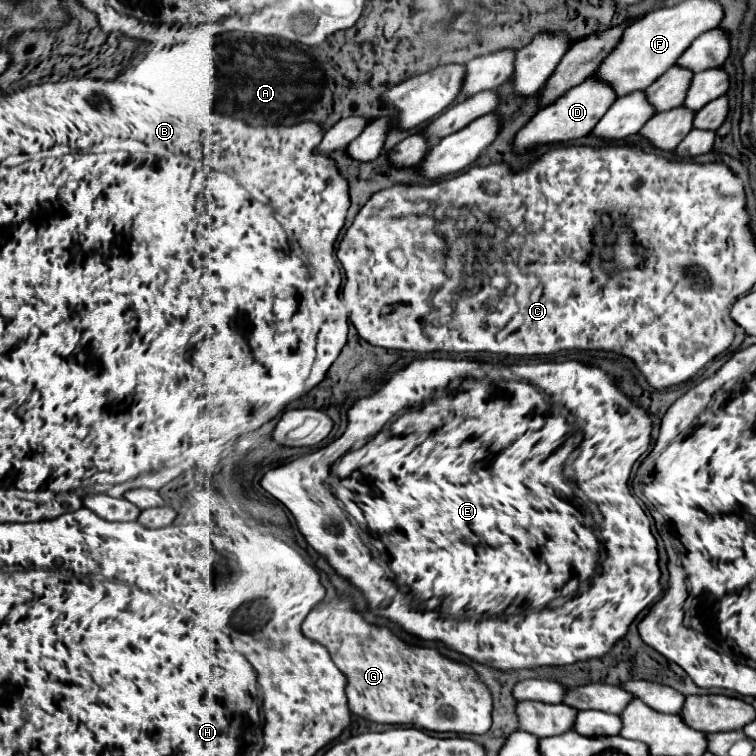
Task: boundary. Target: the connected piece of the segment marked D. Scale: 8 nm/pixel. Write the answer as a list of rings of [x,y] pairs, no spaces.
[[[590,76],[582,84],[570,88],[556,102],[538,110],[536,116],[518,132],[514,148],[524,152],[528,148],[534,148],[534,146],[546,144],[546,142],[568,142],[568,140],[582,138],[598,124],[598,120],[606,114],[606,110],[614,104],[614,100],[616,100],[616,90],[612,88],[612,84],[608,84],[606,80],[602,80],[598,76]]]

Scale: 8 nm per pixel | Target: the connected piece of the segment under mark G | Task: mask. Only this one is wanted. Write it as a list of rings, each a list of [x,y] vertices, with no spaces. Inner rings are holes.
[[[336,596],[332,602],[320,602],[302,624],[304,636],[320,642],[346,676],[352,714],[370,722],[408,724],[430,732],[488,732],[492,726],[492,692],[484,688],[480,674],[470,664],[450,660],[434,646],[412,646],[390,628],[368,624],[354,608],[352,598]]]

